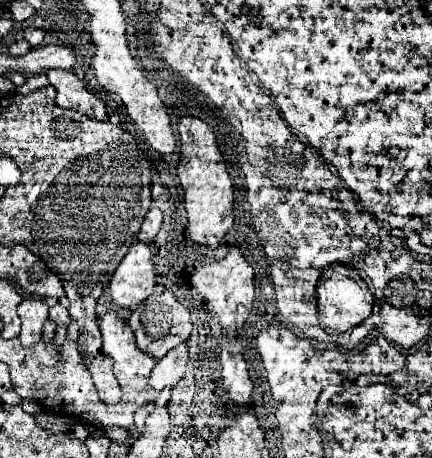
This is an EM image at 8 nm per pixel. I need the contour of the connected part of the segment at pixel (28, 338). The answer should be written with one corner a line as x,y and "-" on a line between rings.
24,299
18,305
18,315
22,319
22,331
18,337
24,347
34,347
42,339
42,329
48,321
48,305
40,299

